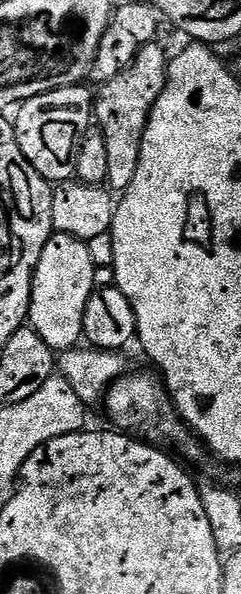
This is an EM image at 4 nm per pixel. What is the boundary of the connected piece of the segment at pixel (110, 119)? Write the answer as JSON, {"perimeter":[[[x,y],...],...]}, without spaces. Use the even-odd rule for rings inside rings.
{"perimeter":[[[158,42],[146,43],[129,65],[129,69],[113,77],[113,81],[102,84],[98,88],[99,95],[97,91],[93,99],[93,119],[97,129],[105,137],[109,160],[106,186],[115,193],[127,191],[133,181],[133,173],[137,173],[145,125],[149,121],[157,97],[161,97],[167,84],[169,55],[159,46]]]}

